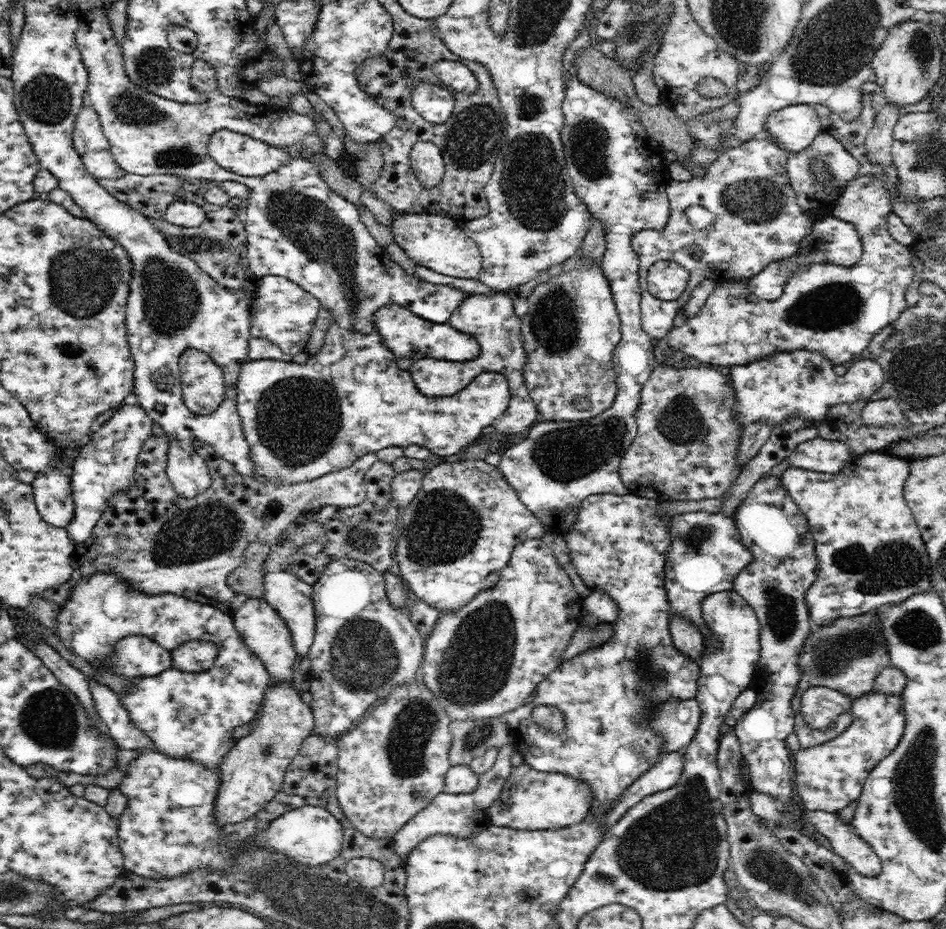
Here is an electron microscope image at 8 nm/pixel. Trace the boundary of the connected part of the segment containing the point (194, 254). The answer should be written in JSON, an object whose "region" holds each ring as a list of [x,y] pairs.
{"region":[[[224,205],[215,211],[207,212],[203,223],[196,228],[181,227],[165,219],[149,219],[160,233],[166,236],[170,248],[195,260],[197,265],[222,287],[230,290],[244,289],[250,299],[250,306],[253,306],[261,278],[250,270],[246,252],[247,233],[234,208]]]}

